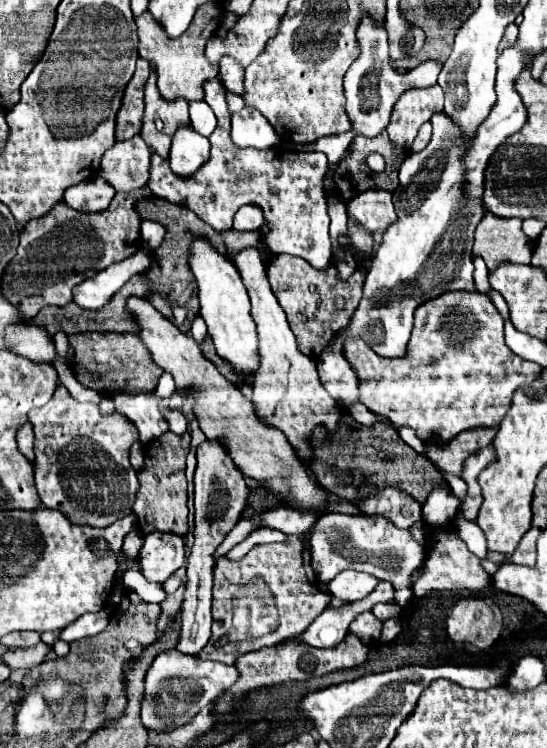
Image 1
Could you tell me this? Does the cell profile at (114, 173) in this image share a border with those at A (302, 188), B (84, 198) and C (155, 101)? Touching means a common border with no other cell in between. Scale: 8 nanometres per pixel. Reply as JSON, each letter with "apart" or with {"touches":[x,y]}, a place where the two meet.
{"A":{"touches":[149,170]},"B":{"touches":[108,182]},"C":{"touches":[146,143]}}

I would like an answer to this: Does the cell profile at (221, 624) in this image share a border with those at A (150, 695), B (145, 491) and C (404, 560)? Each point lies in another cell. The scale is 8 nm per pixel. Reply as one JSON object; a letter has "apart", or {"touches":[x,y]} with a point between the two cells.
{"A":{"touches":[215,661]},"B":"apart","C":{"touches":[310,560]}}

